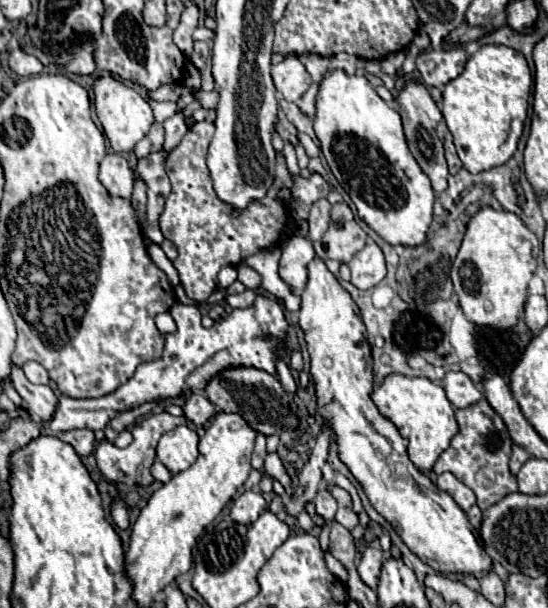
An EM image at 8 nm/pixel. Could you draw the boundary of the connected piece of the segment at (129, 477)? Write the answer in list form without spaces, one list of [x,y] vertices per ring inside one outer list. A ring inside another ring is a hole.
[[[156,413],[156,415],[150,415],[150,417],[138,419],[138,423],[132,429],[132,435],[134,435],[132,445],[120,449],[120,447],[116,447],[114,443],[110,443],[106,439],[100,441],[96,445],[96,449],[94,449],[94,457],[96,457],[100,473],[104,475],[104,479],[108,483],[114,483],[114,485],[130,485],[130,487],[134,487],[134,485],[142,485],[142,487],[152,485],[154,477],[150,473],[150,467],[152,467],[152,463],[156,459],[156,443],[158,443],[158,439],[166,431],[170,431],[170,429],[174,429],[178,425],[184,425],[184,423],[186,423],[184,417],[174,417],[170,413]]]

